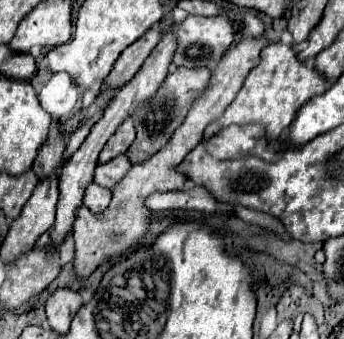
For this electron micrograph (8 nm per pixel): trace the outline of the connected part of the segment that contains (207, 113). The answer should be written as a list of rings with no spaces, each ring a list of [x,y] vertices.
[[[266,37],[240,39],[236,45],[232,45],[228,49],[228,53],[224,55],[224,59],[218,61],[216,67],[212,69],[212,77],[210,77],[210,85],[208,85],[206,93],[196,99],[196,103],[192,105],[192,109],[190,109],[186,121],[182,123],[182,127],[172,135],[172,139],[158,153],[154,153],[146,161],[134,163],[130,167],[130,171],[114,187],[110,207],[106,211],[98,213],[98,215],[92,213],[86,205],[78,207],[76,221],[74,221],[74,227],[72,227],[72,237],[76,241],[74,269],[80,277],[88,277],[106,259],[126,257],[128,253],[132,253],[140,245],[140,237],[146,235],[146,229],[152,221],[150,211],[144,207],[144,199],[154,191],[178,191],[180,187],[184,187],[186,177],[176,173],[174,169],[202,141],[202,133],[204,133],[206,125],[210,121],[218,119],[224,113],[224,109],[234,101],[234,97],[240,91],[246,75],[258,65],[260,51],[266,45],[268,45]]]

